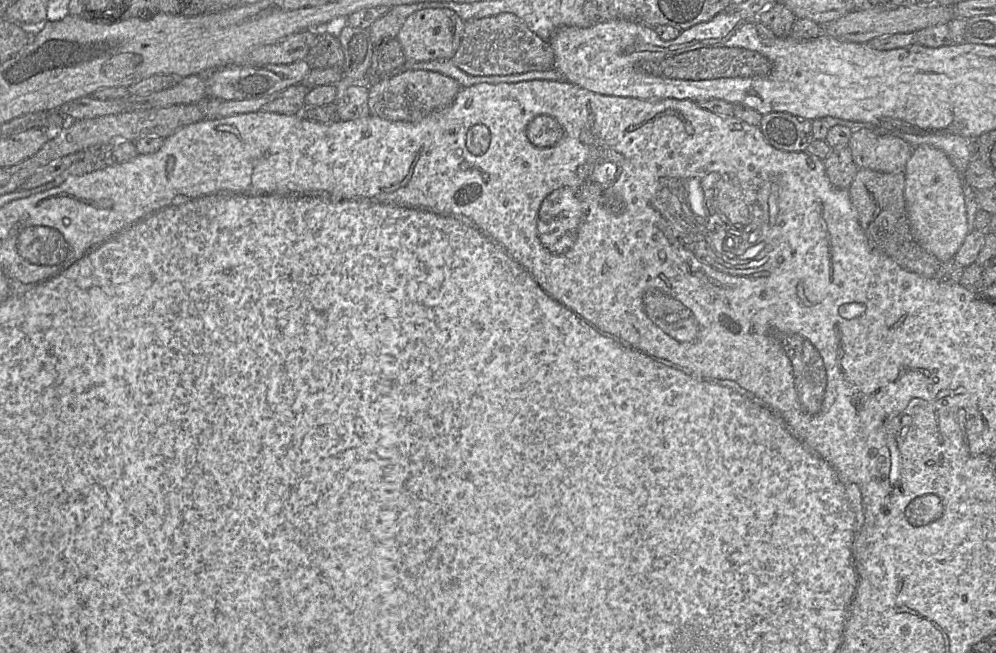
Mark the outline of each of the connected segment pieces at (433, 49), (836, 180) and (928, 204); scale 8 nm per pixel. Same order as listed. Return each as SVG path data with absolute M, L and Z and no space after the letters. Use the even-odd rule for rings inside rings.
M425 8L409 15L397 35L407 60L451 60L459 48L465 21L451 9Z
M849 147L831 148L823 163L830 183L837 189L848 190L859 170Z
M922 144L913 149L904 175L906 212L914 239L940 262L953 259L969 233L959 173L942 150Z

